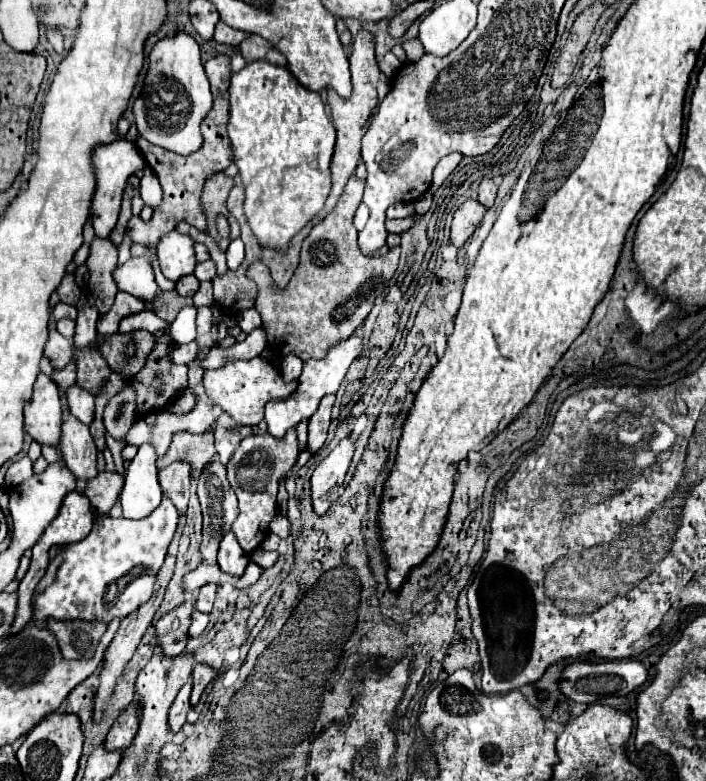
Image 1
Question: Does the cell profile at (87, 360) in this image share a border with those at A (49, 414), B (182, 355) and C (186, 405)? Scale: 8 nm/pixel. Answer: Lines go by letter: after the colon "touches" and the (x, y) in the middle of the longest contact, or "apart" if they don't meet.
A: apart
B: apart
C: apart

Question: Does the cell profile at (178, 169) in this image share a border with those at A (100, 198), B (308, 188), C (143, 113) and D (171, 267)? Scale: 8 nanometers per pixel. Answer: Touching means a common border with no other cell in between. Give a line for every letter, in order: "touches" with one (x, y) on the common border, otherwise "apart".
A: touches (141, 153)
B: touches (228, 118)
C: touches (199, 126)
D: touches (162, 235)

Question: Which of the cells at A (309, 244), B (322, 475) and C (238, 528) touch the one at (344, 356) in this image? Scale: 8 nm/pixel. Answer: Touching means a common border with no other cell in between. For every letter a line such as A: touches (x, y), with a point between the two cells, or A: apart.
A: touches (331, 347)
B: apart
C: touches (280, 437)

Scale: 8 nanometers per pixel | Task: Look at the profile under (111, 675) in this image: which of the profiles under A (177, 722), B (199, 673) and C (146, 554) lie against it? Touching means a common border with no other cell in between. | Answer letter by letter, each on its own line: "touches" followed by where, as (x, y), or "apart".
A: apart
B: apart
C: touches (152, 588)

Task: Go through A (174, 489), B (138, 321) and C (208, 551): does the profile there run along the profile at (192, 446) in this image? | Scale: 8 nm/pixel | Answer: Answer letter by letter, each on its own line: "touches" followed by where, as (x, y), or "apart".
A: touches (176, 461)
B: apart
C: touches (206, 465)

